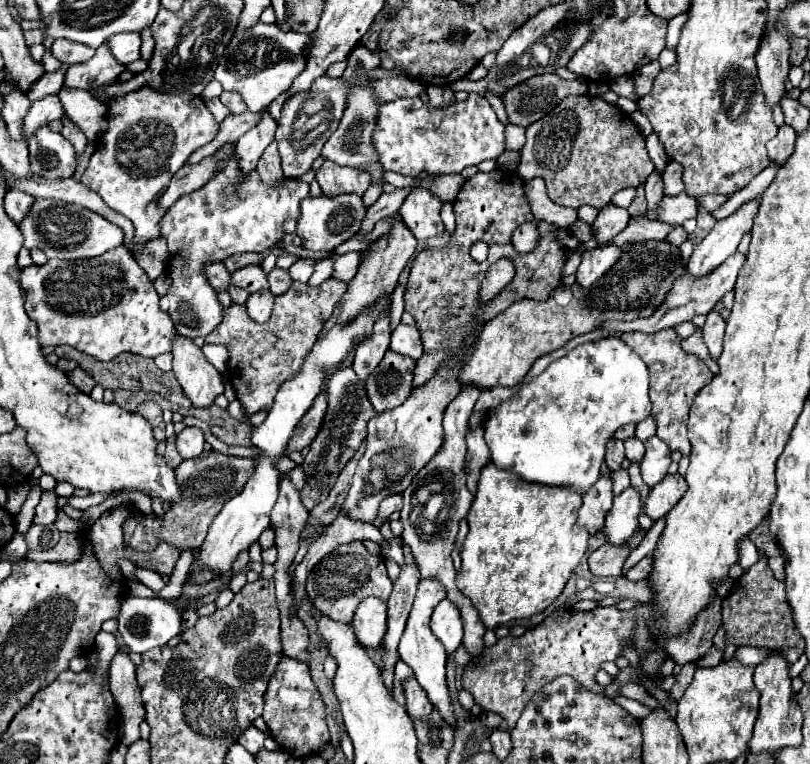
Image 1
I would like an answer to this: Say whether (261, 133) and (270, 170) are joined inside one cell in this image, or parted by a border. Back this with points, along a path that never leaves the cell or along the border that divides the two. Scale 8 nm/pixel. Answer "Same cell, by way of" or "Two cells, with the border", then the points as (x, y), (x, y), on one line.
Two cells, with the border (256, 169), (260, 156), (262, 156), (264, 150), (267, 150), (267, 147), (275, 139)

